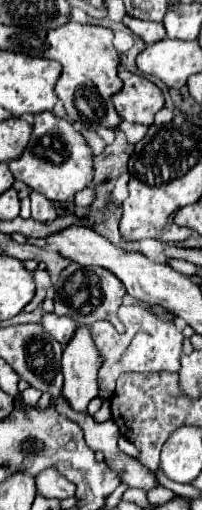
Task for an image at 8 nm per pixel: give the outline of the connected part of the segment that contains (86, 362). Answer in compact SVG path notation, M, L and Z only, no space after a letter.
M78 327L62 353L64 391L62 395L76 411L86 411L90 399L98 395L96 373L102 363L88 327Z

